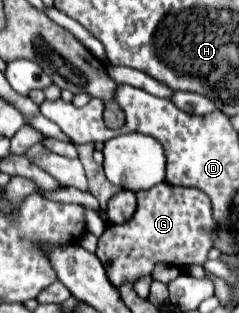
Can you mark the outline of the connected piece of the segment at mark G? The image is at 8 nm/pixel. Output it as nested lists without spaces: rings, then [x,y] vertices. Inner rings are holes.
[[[158,184],[156,188],[138,192],[138,210],[126,224],[110,224],[104,230],[98,240],[96,256],[104,264],[112,284],[118,288],[124,282],[136,282],[140,276],[150,274],[156,262],[166,262],[178,268],[204,264],[212,248],[212,232],[212,204],[204,192]]]

